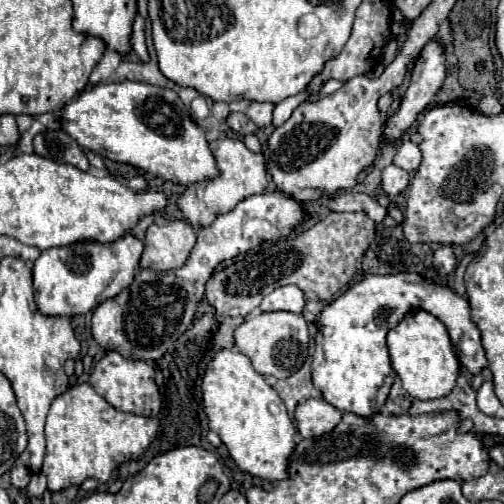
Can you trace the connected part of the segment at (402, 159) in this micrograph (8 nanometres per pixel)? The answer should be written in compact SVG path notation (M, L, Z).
M405 140L399 148L397 148L397 154L393 158L393 164L407 170L407 172L413 172L419 168L421 164L421 150L417 144L413 144L411 140Z

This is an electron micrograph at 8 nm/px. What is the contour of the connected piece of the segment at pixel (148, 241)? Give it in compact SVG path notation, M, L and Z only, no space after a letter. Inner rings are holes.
M169 220L165 224L151 224L145 236L145 250L141 268L173 270L181 268L195 246L195 230L183 220Z

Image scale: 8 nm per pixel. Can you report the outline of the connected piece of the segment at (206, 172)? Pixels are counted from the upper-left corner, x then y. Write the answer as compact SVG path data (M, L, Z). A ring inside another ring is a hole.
M117 82L117 84L97 84L85 92L81 92L75 100L65 104L61 108L63 114L63 130L73 136L81 148L101 152L103 158L109 158L113 162L125 162L135 168L141 168L143 172L149 172L157 178L171 180L181 186L189 186L201 180L213 180L219 176L219 168L215 162L215 156L205 140L203 128L199 128L177 92L151 86L143 82Z

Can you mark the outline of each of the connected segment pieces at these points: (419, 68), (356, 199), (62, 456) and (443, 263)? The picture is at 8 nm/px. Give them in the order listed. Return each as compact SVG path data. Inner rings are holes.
M429 42L425 44L425 48L421 50L417 62L415 62L415 68L413 68L413 74L411 74L411 84L409 88L405 90L401 102L399 102L399 108L387 118L385 126L383 126L383 140L385 142L397 142L411 126L413 122L417 120L417 116L435 100L439 88L443 86L443 80L445 80L445 54L443 54L443 46L439 42Z
M341 194L339 198L333 198L329 202L329 208L333 212L359 212L359 210L363 210L365 214L369 214L369 218L375 224L381 224L387 214L387 208L383 208L377 200L373 200L367 194Z
M89 384L69 388L51 404L47 416L47 454L41 470L47 476L47 488L51 492L59 492L73 484L79 486L87 478L105 484L121 462L137 460L145 454L157 434L157 428L159 420L155 416L145 418L119 412Z
M439 246L435 250L435 256L433 256L433 266L439 272L439 276L449 276L457 266L457 258L453 254L453 248L451 246Z

